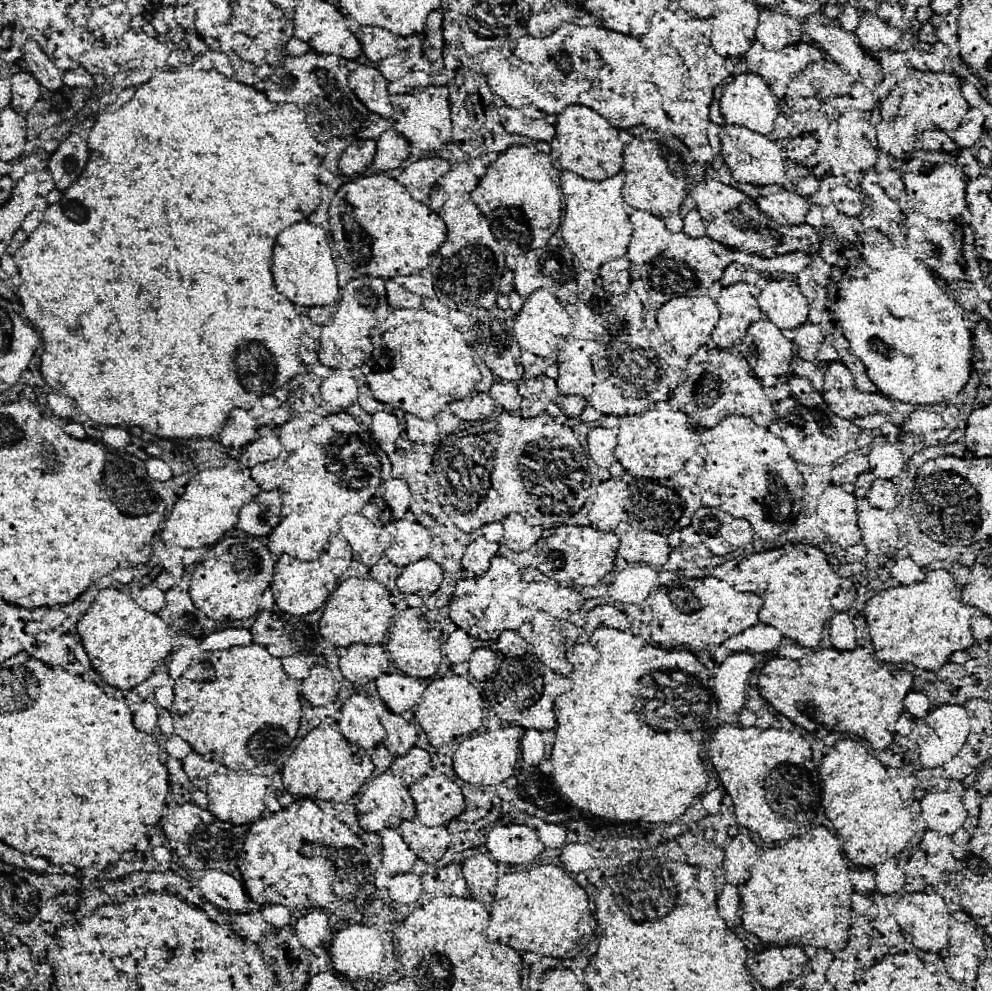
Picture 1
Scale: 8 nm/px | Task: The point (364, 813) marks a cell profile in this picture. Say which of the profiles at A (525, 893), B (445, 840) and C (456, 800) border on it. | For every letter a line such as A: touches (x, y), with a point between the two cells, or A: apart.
A: apart
B: touches (407, 819)
C: touches (415, 807)

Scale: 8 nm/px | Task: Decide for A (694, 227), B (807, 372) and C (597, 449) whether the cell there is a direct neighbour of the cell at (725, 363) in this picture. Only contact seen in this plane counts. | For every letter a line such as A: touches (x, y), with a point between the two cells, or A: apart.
A: apart
B: apart
C: apart

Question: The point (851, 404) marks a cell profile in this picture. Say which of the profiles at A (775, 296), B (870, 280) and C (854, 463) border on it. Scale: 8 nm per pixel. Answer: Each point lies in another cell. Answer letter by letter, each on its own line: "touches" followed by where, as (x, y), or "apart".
A: apart
B: touches (883, 394)
C: apart

